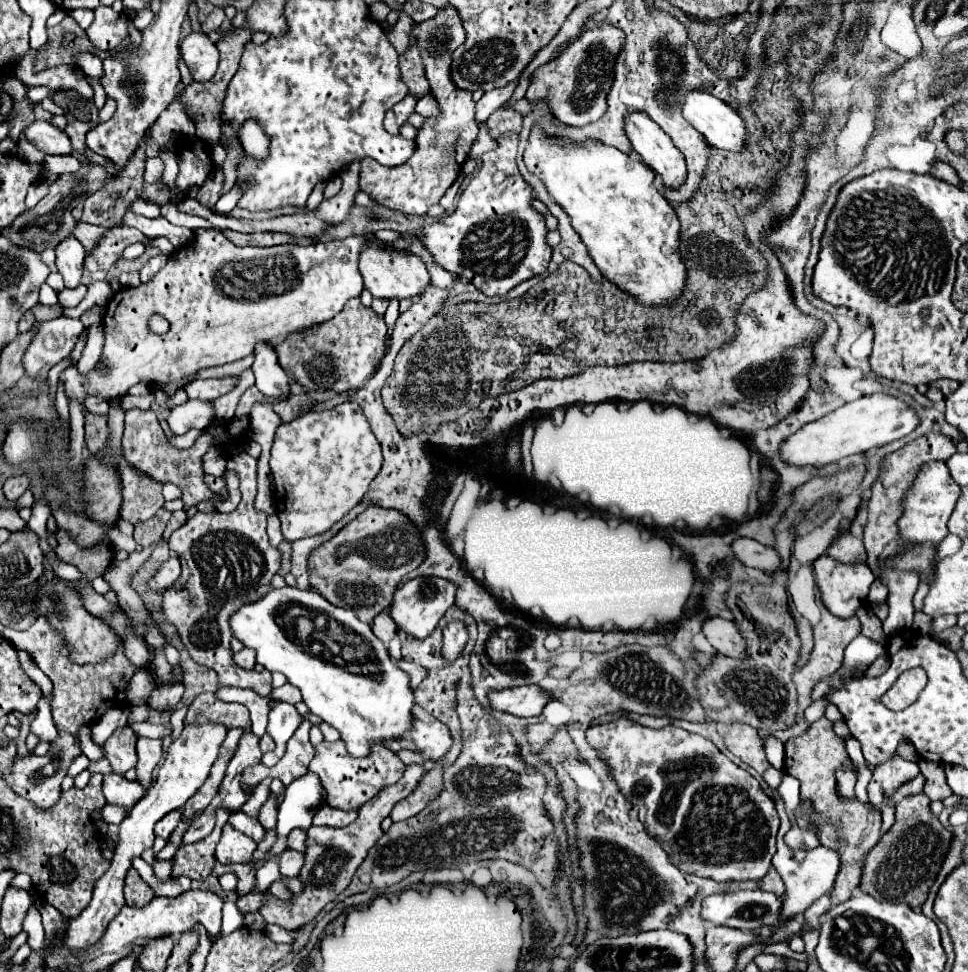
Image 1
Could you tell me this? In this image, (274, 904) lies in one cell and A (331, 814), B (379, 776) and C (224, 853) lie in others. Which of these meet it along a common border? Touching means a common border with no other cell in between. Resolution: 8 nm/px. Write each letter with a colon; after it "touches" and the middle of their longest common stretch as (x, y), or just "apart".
A: touches (339, 827)
B: touches (384, 788)
C: apart

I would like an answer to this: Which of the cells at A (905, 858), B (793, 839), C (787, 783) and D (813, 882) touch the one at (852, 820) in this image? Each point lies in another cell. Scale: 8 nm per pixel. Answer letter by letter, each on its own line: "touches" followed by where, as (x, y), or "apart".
A: touches (864, 862)
B: touches (818, 830)
C: touches (797, 780)
D: touches (839, 863)

